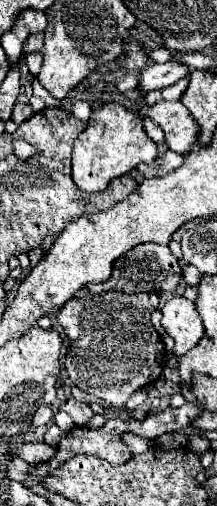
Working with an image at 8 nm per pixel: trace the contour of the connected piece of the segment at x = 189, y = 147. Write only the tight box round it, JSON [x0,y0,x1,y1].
[140,100,200,154]

